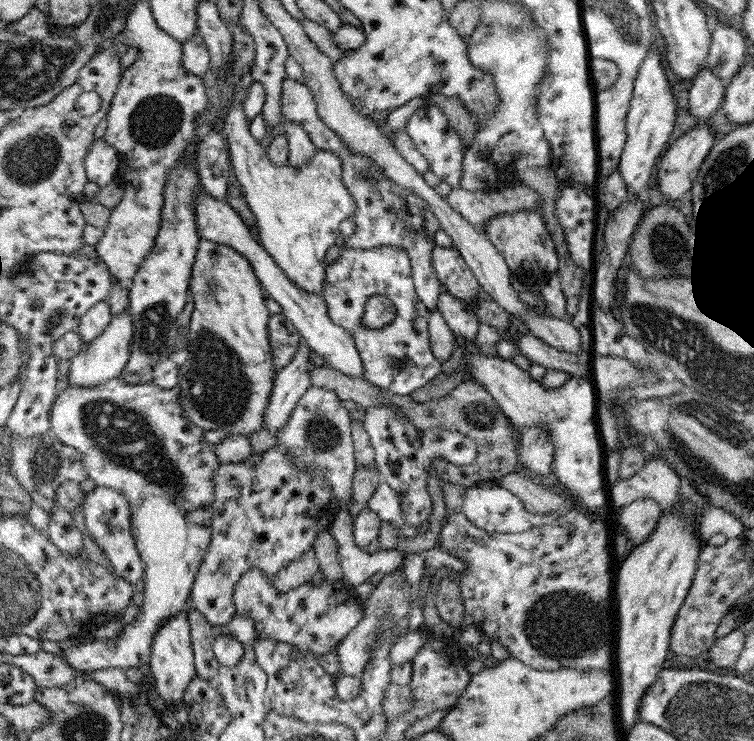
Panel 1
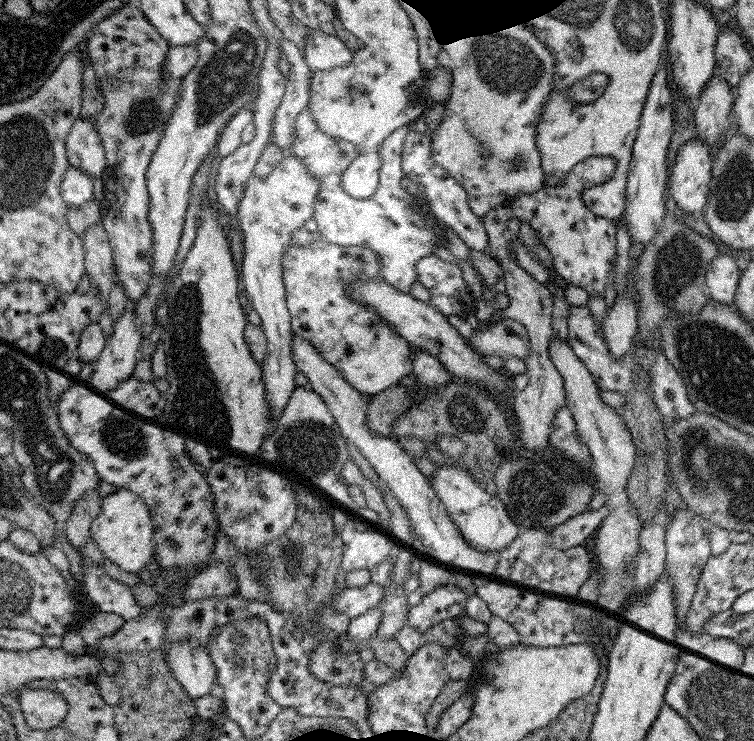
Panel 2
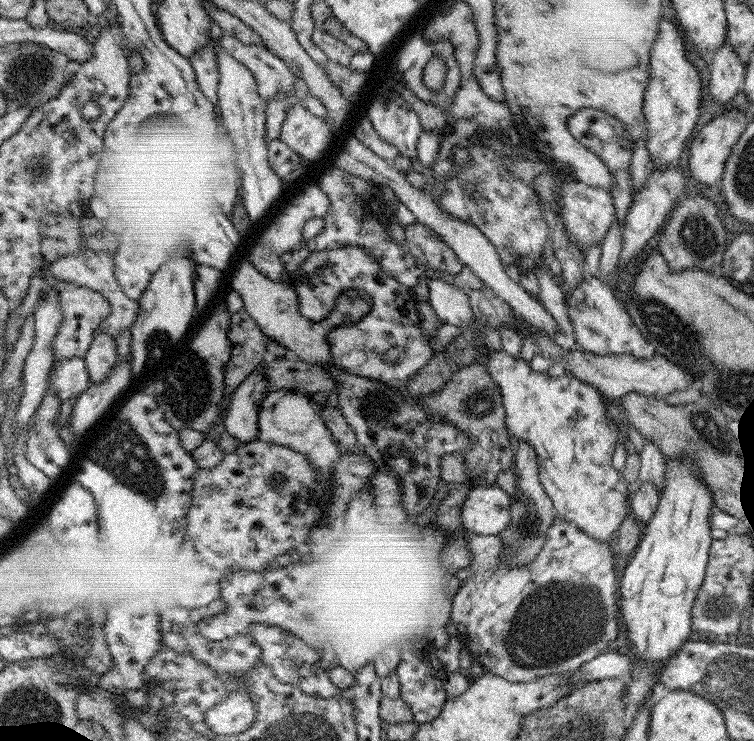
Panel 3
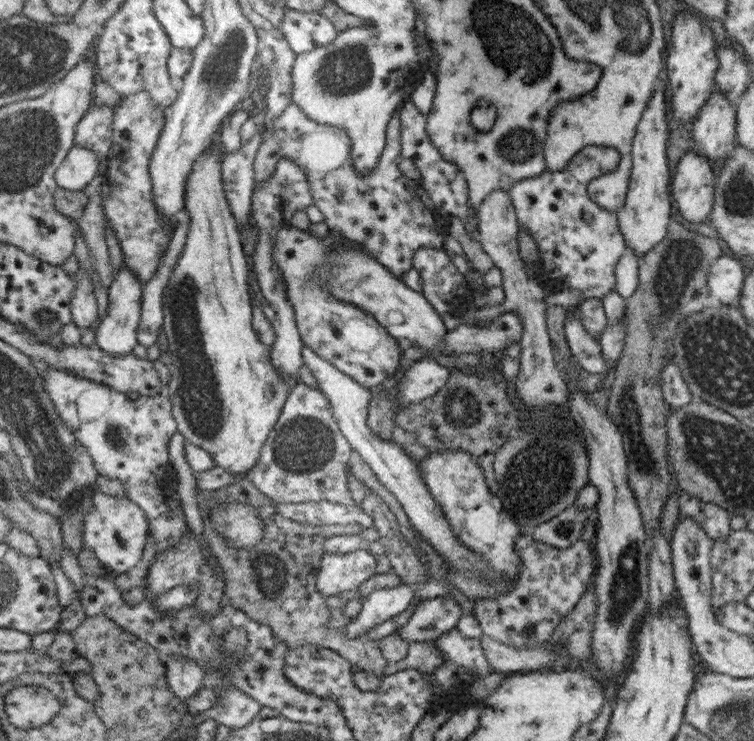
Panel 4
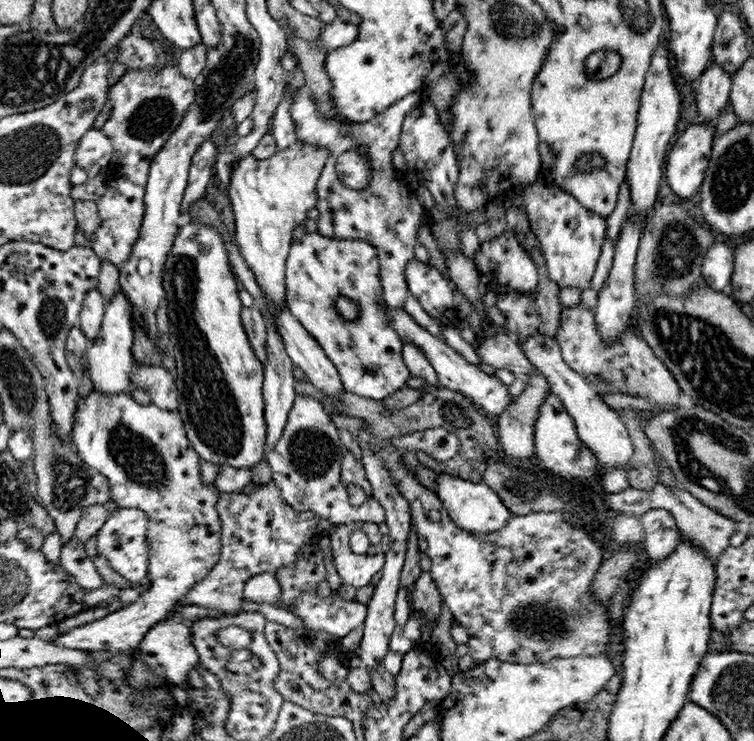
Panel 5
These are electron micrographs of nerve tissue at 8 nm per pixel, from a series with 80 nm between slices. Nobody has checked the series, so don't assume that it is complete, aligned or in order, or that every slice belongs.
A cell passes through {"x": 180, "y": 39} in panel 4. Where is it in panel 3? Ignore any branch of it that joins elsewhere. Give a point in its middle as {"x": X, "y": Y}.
{"x": 185, "y": 23}

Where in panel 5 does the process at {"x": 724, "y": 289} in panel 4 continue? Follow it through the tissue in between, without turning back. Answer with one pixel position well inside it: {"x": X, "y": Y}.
{"x": 719, "y": 265}

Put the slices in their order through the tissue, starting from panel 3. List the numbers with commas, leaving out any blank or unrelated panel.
3, 1, 5, 2, 4

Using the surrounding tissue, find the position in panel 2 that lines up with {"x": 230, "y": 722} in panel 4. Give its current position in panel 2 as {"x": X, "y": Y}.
{"x": 247, "y": 727}

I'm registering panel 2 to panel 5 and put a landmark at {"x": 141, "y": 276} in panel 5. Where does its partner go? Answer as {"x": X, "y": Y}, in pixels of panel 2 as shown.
{"x": 147, "y": 311}

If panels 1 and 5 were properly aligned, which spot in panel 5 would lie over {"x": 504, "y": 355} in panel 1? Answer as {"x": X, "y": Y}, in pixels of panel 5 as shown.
{"x": 483, "y": 363}

